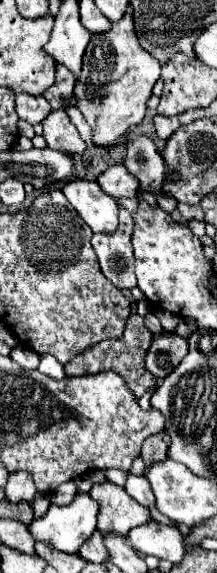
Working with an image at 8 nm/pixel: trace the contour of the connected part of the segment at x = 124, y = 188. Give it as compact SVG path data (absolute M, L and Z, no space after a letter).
M121 164L107 168L97 178L97 184L101 186L103 192L107 192L113 198L123 198L123 196L133 198L139 192L139 180L133 174L129 174L129 170L123 168Z

